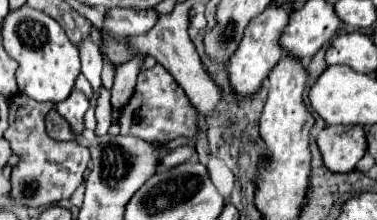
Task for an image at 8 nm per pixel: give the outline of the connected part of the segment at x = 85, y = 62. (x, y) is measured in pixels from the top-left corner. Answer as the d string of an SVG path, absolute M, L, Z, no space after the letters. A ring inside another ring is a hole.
M92 41L82 43L78 49L80 49L80 57L82 57L82 73L86 75L86 79L88 79L90 85L92 85L90 105L92 105L92 109L94 109L94 107L96 107L96 101L98 101L98 91L100 91L100 87L102 87L102 81L100 81L102 57L100 57L98 47L96 47Z

